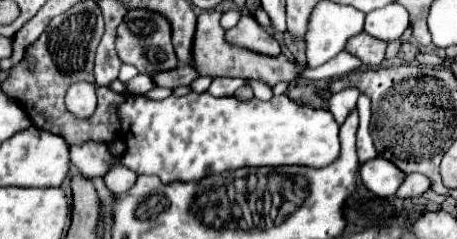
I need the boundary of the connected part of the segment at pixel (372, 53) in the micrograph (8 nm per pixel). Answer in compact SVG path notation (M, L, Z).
M365 32L357 34L349 44L345 44L345 52L357 56L363 62L363 66L369 66L369 68L375 68L383 62L385 48L387 48L385 42L377 38L369 38Z

